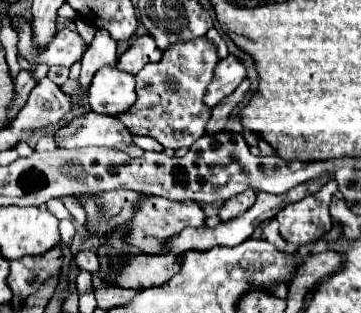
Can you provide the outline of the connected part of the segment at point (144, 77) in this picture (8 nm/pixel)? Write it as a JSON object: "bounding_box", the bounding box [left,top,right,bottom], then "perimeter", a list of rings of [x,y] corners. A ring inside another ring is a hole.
{"bounding_box":[117,38,219,150],"perimeter":[[[207,38],[179,42],[163,52],[161,62],[147,64],[137,74],[137,102],[117,118],[139,136],[151,136],[165,148],[179,150],[191,146],[205,134],[209,108],[203,104],[207,84],[213,80],[213,68],[219,62],[215,46]]]}

